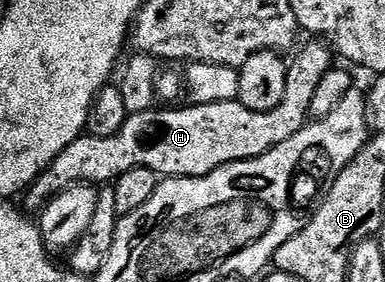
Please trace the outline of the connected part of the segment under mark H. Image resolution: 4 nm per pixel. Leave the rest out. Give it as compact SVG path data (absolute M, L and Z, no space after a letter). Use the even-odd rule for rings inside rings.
M310 39L304 45L297 50L298 58L289 62L284 99L280 99L272 111L252 111L236 100L203 105L191 103L183 109L155 107L144 113L129 114L124 127L120 127L116 135L83 135L68 143L68 147L56 155L54 162L26 190L25 208L41 211L54 196L69 189L71 185L102 187L117 181L120 175L124 175L124 171L132 171L135 167L148 167L162 179L203 177L221 165L247 161L272 151L272 147L280 147L284 139L292 139L292 135L299 133L308 123L312 97L320 87L321 79L328 75L336 61L335 54L325 41Z

